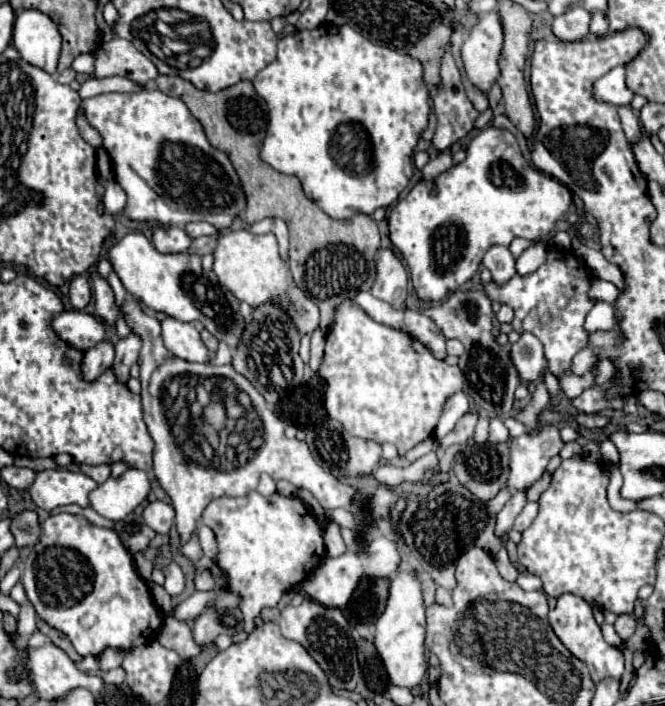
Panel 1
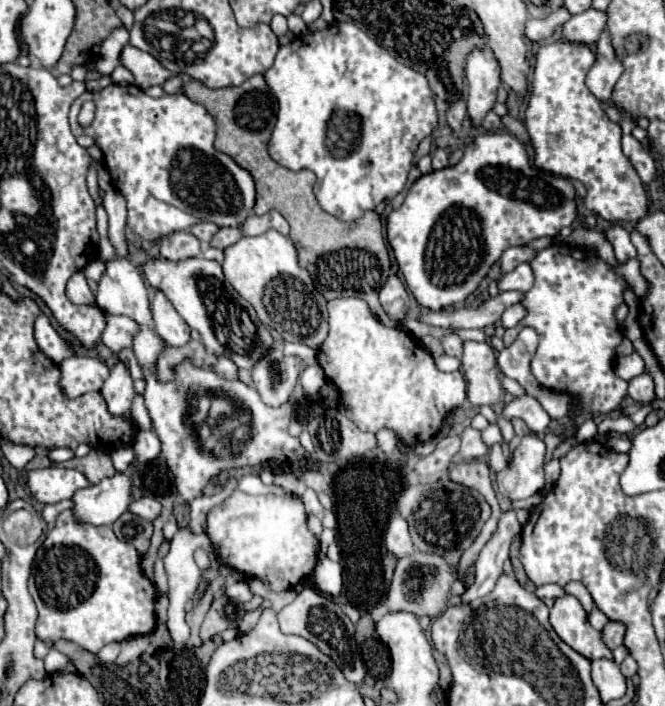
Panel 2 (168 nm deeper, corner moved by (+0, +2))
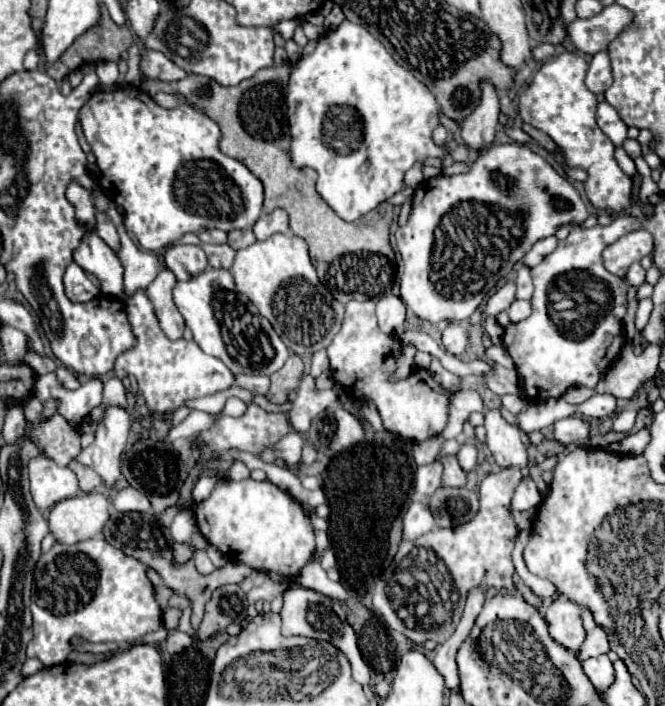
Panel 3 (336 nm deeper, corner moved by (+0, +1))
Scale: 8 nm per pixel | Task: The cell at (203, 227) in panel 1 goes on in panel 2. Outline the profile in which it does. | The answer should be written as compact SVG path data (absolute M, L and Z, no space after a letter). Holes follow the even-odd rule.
M199 222L195 226L191 226L191 234L197 236L203 244L209 244L209 240L213 238L213 234L217 232L219 228L213 224L213 222Z

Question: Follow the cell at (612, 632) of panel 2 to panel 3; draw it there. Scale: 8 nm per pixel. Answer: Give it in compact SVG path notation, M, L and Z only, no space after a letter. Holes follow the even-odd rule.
M595 627L591 633L587 633L587 639L577 655L577 659L589 659L589 657L599 657L603 653L609 653L609 639L603 627Z

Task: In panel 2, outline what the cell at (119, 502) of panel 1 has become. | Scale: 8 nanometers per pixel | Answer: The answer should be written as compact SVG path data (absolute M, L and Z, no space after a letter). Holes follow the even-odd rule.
M115 474L95 486L87 486L73 494L73 516L81 524L111 526L131 502L131 478Z

